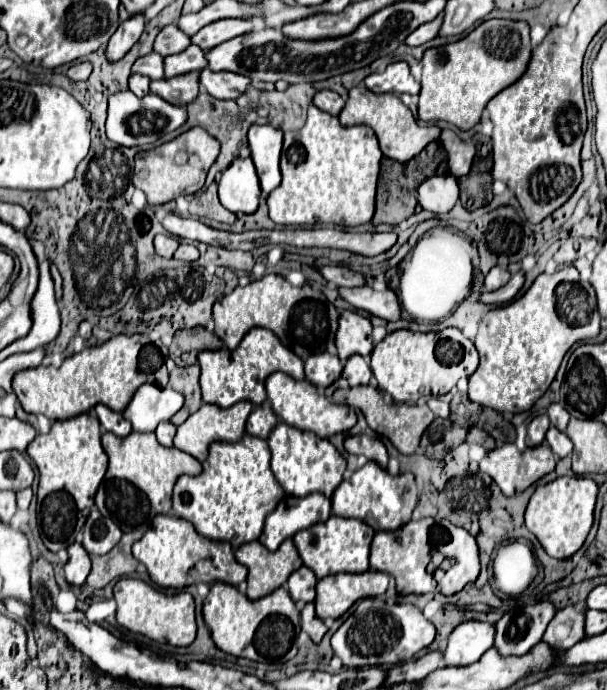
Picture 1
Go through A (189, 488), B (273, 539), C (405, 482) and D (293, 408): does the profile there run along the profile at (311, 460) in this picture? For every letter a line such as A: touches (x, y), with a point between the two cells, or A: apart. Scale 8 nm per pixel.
A: touches (272, 470)
B: touches (308, 494)
C: touches (336, 488)
D: touches (303, 430)

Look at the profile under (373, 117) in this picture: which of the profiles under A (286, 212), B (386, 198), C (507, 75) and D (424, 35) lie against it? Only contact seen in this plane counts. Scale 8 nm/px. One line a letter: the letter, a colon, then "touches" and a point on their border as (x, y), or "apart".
A: touches (367, 126)
B: touches (413, 157)
C: touches (424, 123)
D: apart

